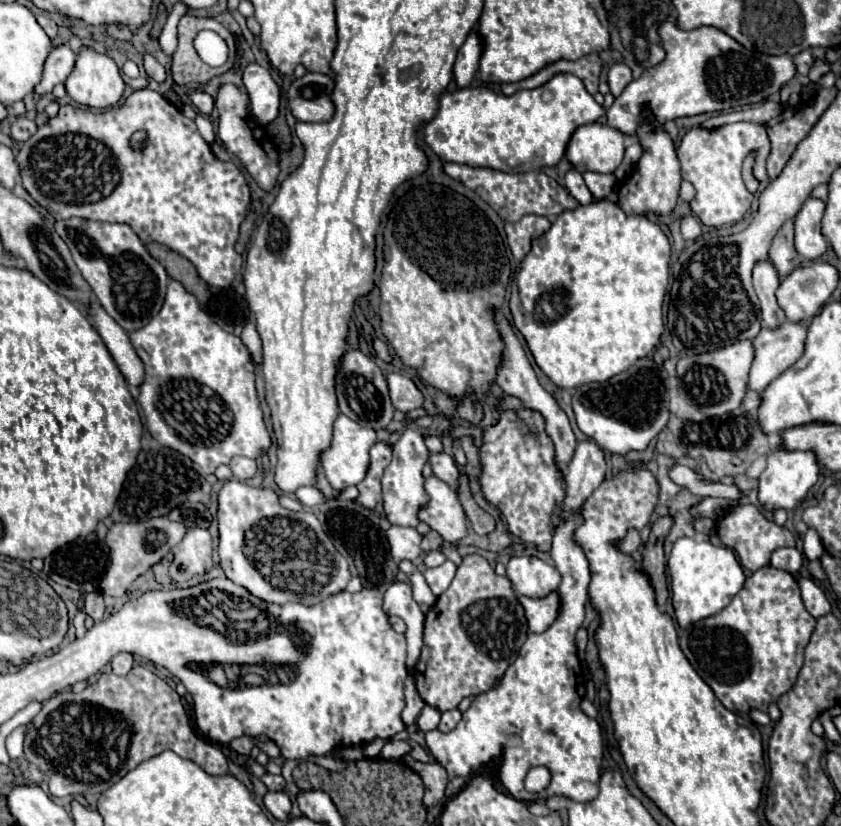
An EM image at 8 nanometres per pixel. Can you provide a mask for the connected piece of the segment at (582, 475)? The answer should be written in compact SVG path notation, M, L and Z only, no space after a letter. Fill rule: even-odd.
M584 439L578 443L574 457L568 465L568 475L566 475L566 499L564 499L564 523L556 529L554 539L552 539L552 559L556 563L556 569L562 575L562 583L558 587L558 599L560 599L560 611L556 621L544 631L544 633L528 633L526 643L522 645L516 661L504 671L502 679L492 687L490 691L474 697L470 709L462 715L460 723L456 725L454 731L442 733L442 731L428 731L426 733L426 745L434 759L448 771L448 777L472 777L476 775L482 767L496 767L498 779L502 785L510 791L510 795L518 801L524 803L534 803L536 799L550 799L550 797L568 797L578 803L586 803L596 799L598 795L598 779L600 779L600 765L602 765L602 733L600 725L596 719L590 719L582 713L580 701L584 697L584 675L582 675L582 665L576 655L576 645L574 637L576 631L580 629L584 621L584 609L588 601L588 583L590 583L590 569L588 569L588 559L574 543L574 529L580 525L580 507L582 503L592 495L592 491L604 481L606 473L606 457L602 447L594 439ZM544 765L552 773L550 785L542 793L528 793L524 789L524 777L526 773L536 767Z

